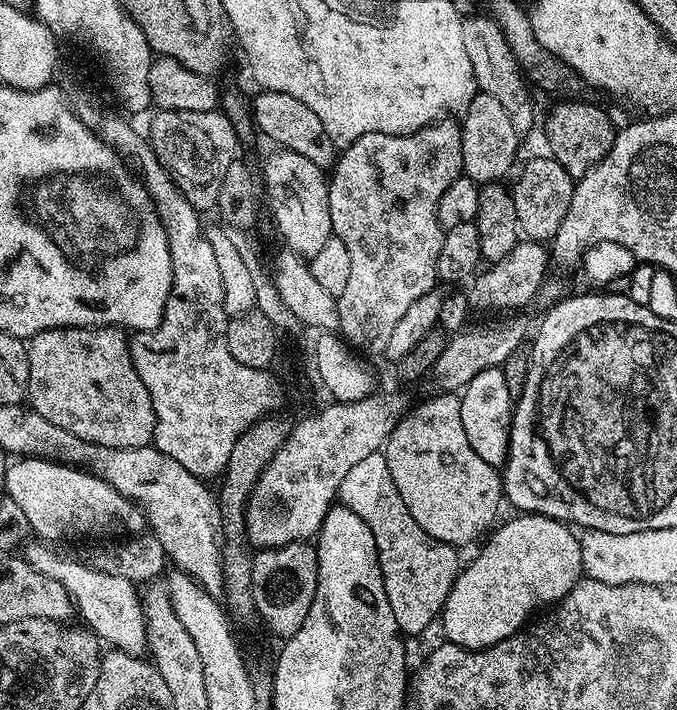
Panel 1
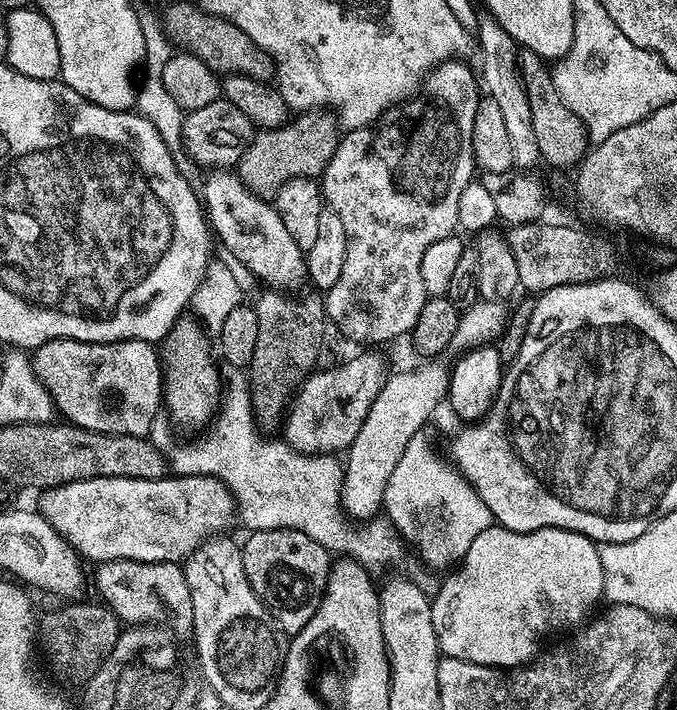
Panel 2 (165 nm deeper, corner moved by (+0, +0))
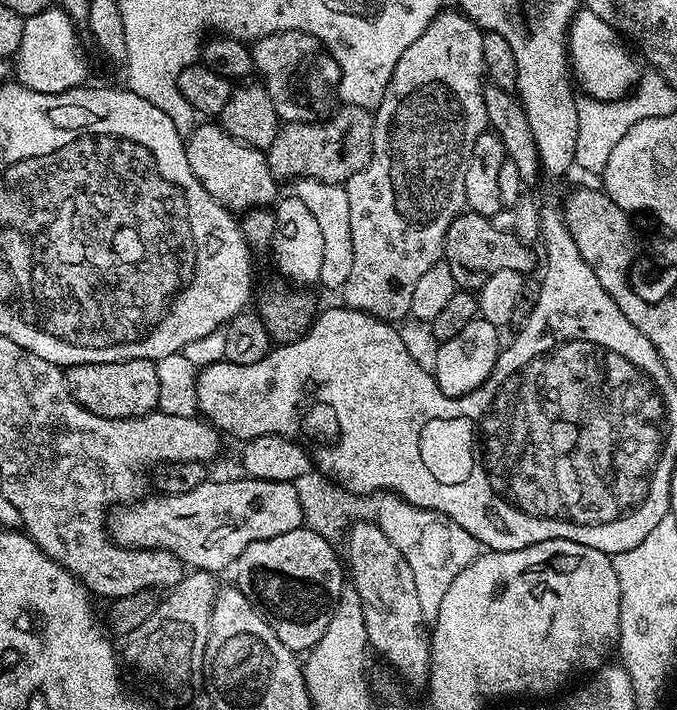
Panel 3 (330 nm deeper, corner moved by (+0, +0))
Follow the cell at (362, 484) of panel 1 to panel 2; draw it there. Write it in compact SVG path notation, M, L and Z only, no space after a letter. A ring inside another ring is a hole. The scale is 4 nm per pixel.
M240 374L227 377L226 384L232 387L232 400L225 399L218 415L211 421L209 432L196 436L193 440L180 440L176 437L177 429L167 415L161 414L154 418L152 429L147 439L152 441L159 452L167 457L169 467L178 476L217 476L226 487L232 491L232 497L238 505L238 516L244 519L244 524L252 532L274 530L275 528L289 528L304 532L314 542L321 544L330 554L347 554L353 560L359 560L365 566L372 564L388 564L400 556L402 537L391 523L384 518L375 518L367 521L363 526L347 528L345 515L340 504L340 486L344 480L344 468L335 455L327 456L301 456L285 446L281 439L264 440L259 432L257 421L250 403L250 392L246 387L246 380Z

